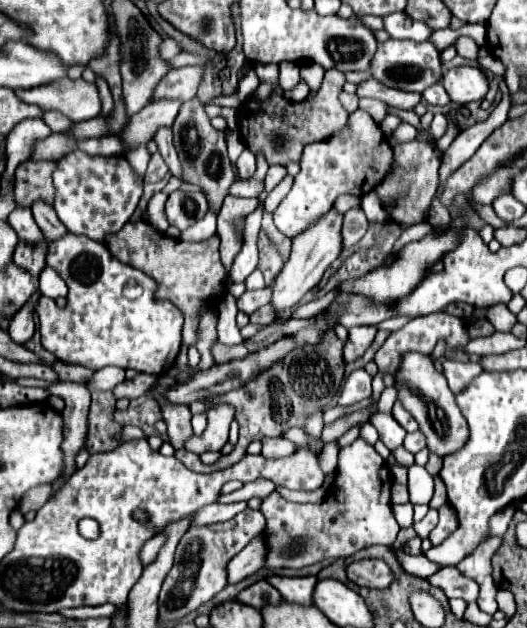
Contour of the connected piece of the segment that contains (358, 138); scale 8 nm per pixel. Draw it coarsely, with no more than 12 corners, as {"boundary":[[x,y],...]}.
{"boundary":[[365,110],[307,144],[273,212],[293,238],[381,184],[391,146]]}

